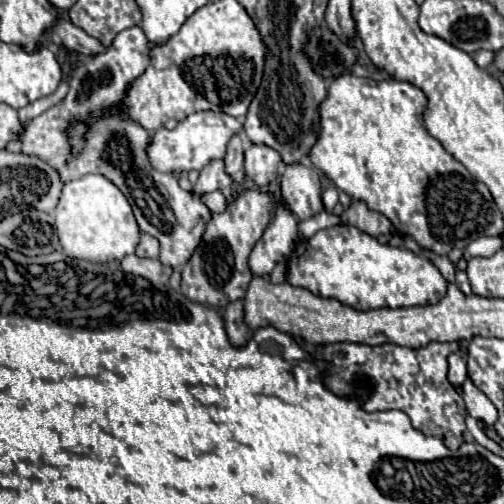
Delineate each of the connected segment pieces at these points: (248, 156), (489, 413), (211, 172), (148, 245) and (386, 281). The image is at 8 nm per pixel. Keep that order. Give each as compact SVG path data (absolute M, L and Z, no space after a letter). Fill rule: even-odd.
M252 144L244 150L244 170L250 180L254 180L256 186L268 186L276 176L278 168L282 164L282 158L276 150L264 144Z
M466 380L462 386L462 398L464 398L466 410L472 418L482 420L486 426L492 426L496 422L496 408L470 380Z
M212 160L210 164L206 164L206 168L200 170L200 178L194 184L194 194L206 194L206 192L214 192L214 190L226 190L232 186L230 176L226 176L224 170L224 162L222 160Z
M142 232L140 244L138 244L138 248L136 248L136 256L140 256L140 258L156 258L158 252L160 252L158 240L154 240L154 238L150 238L148 234Z
M332 226L298 244L290 256L286 280L318 296L336 298L356 310L426 306L440 302L446 294L446 280L428 258L380 244L354 226Z

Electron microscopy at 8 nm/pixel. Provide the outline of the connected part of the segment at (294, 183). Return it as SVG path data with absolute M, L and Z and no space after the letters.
M286 164L282 172L282 196L300 220L322 212L318 172L302 164Z

